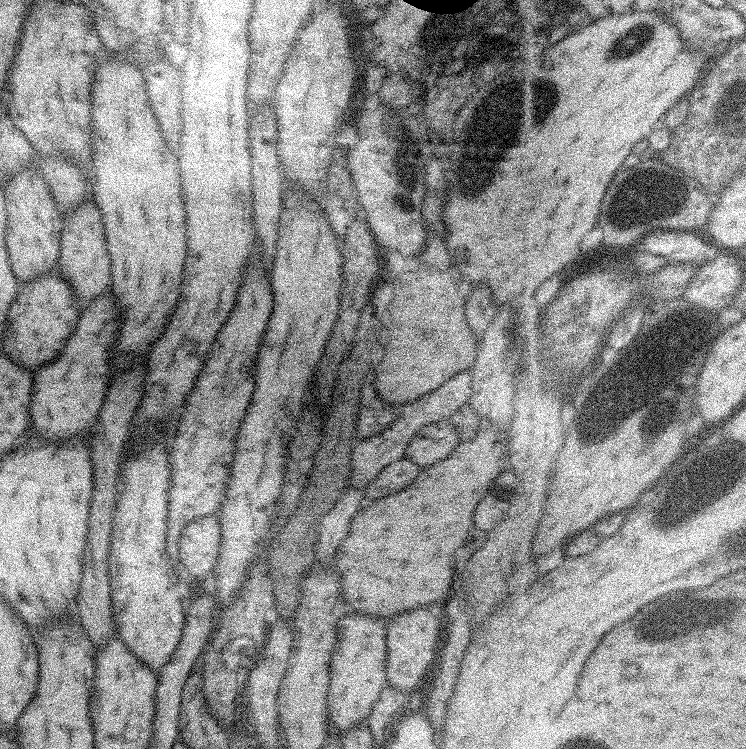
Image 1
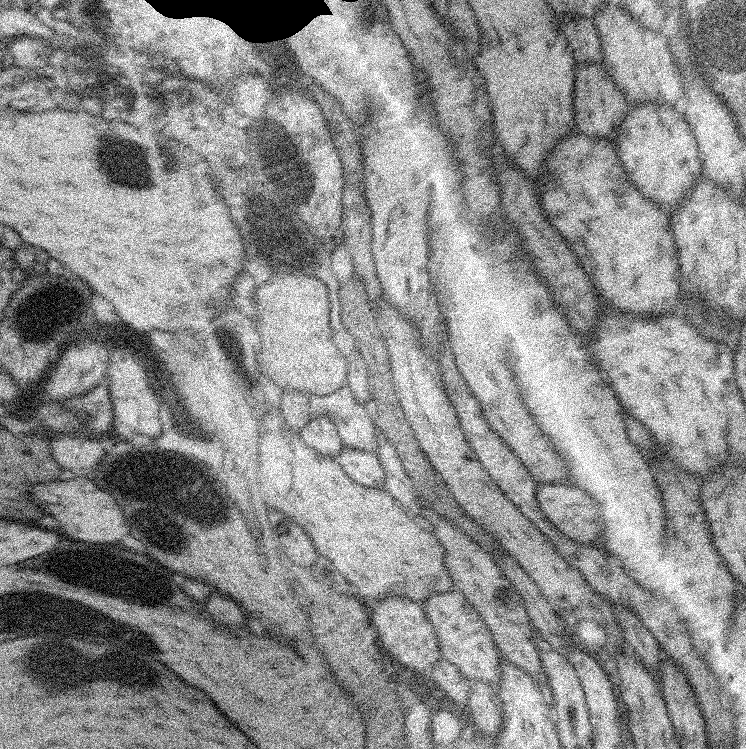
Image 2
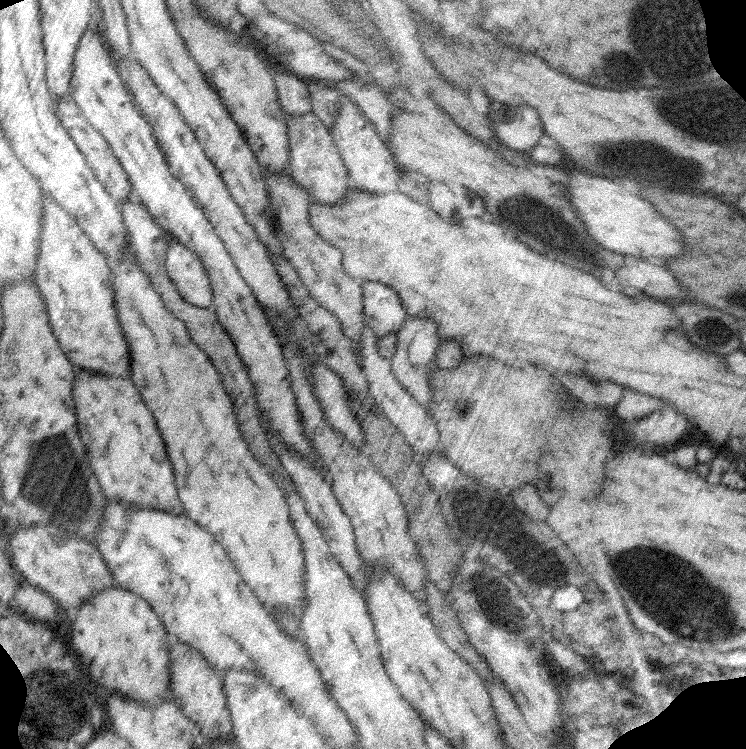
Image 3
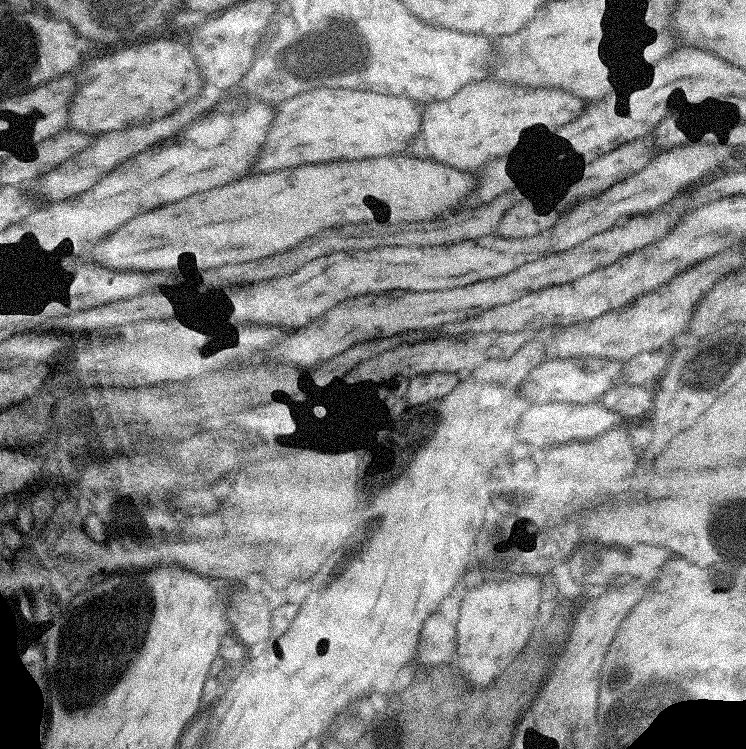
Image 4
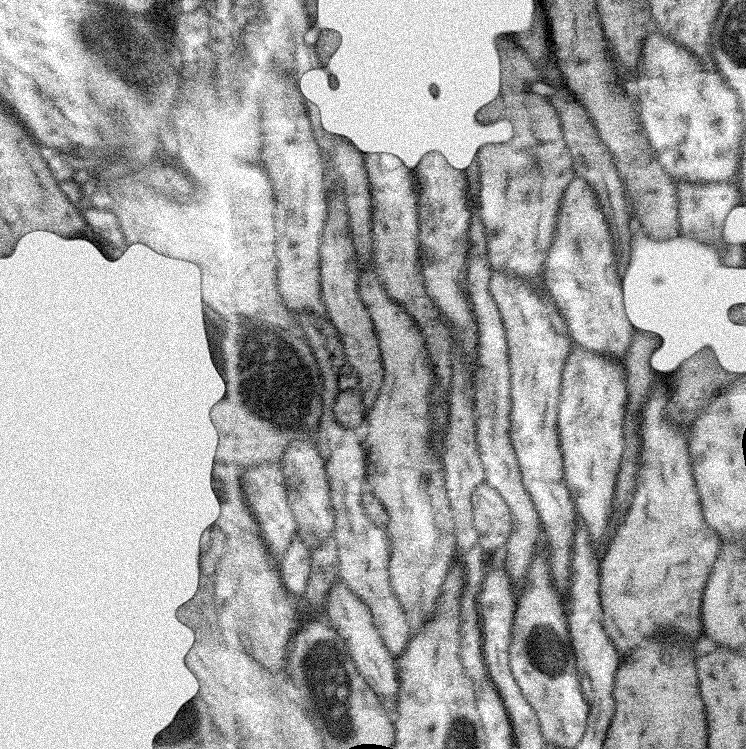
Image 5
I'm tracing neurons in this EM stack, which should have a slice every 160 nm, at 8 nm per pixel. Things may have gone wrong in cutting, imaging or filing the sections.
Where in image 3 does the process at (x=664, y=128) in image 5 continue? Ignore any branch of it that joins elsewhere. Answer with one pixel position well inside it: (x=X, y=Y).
(x=121, y=642)

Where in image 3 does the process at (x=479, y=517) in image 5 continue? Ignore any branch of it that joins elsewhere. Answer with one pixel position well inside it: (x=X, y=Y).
(x=186, y=274)

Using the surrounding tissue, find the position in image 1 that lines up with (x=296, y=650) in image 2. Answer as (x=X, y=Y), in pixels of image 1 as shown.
(x=528, y=600)

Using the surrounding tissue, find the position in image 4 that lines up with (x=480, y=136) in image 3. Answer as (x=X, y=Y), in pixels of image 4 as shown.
(x=574, y=524)

